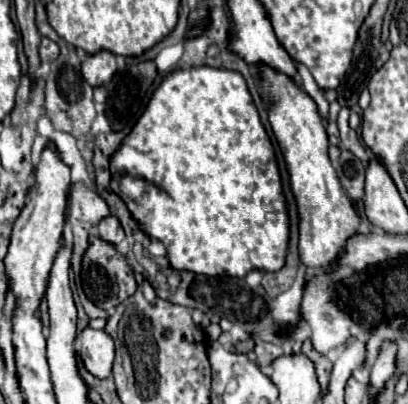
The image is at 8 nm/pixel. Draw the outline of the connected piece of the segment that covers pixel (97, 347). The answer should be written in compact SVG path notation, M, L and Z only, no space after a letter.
M85 328L77 340L77 352L83 360L87 372L103 380L111 376L111 366L115 360L115 344L103 330Z

